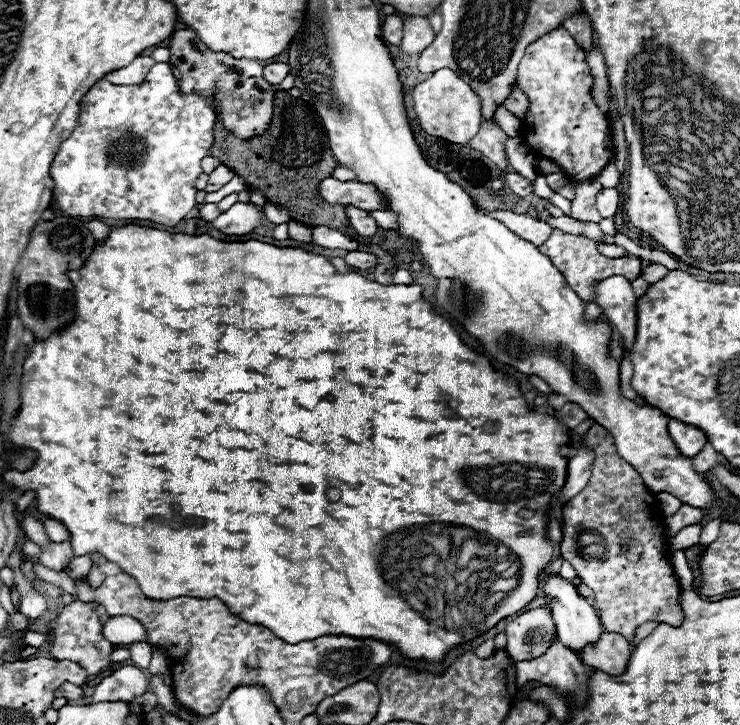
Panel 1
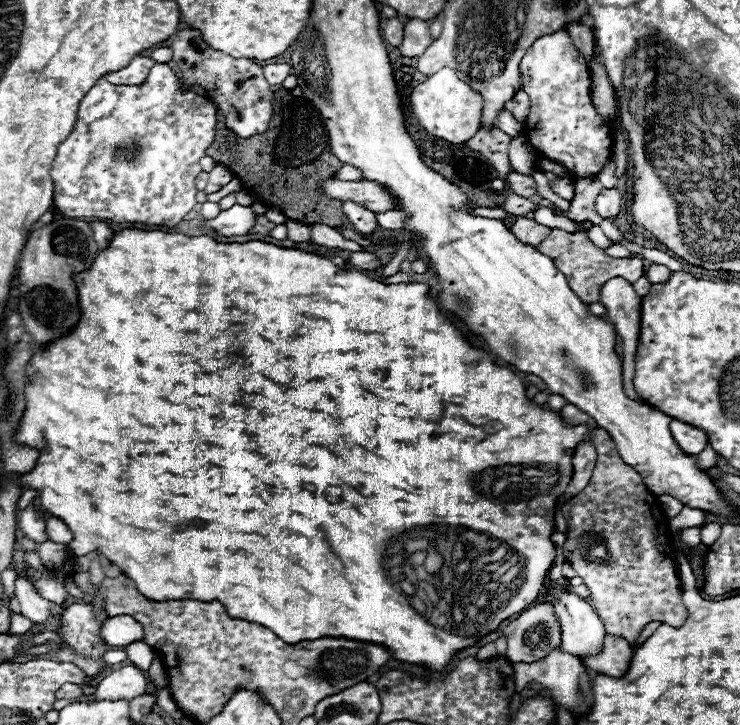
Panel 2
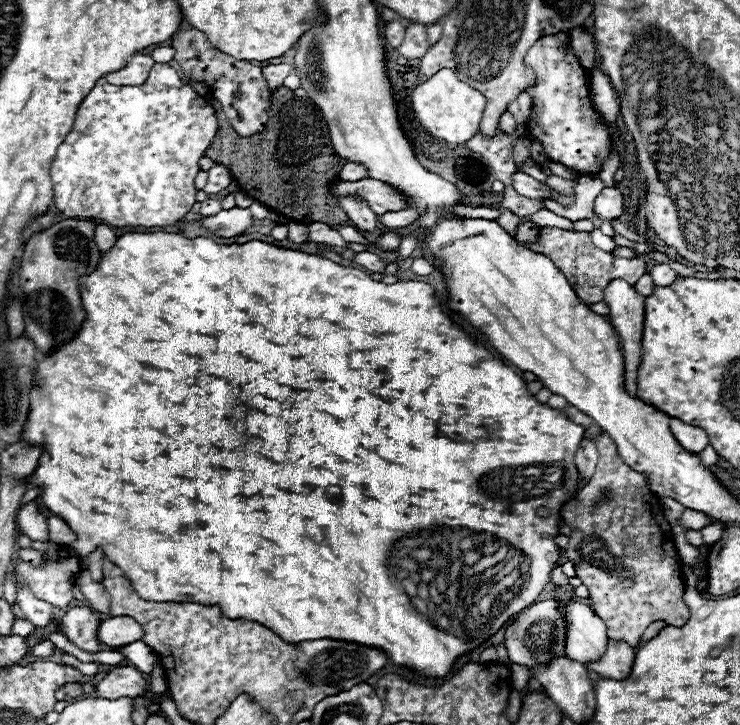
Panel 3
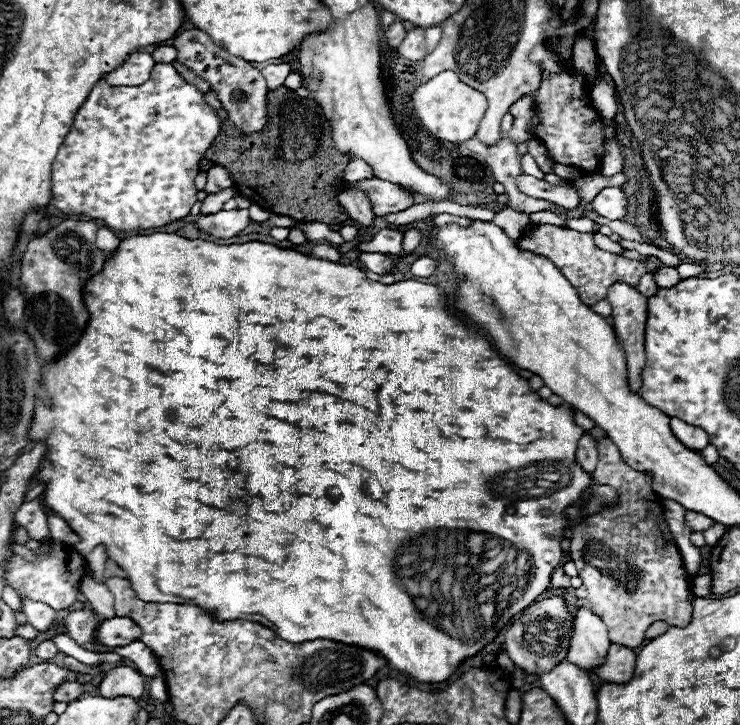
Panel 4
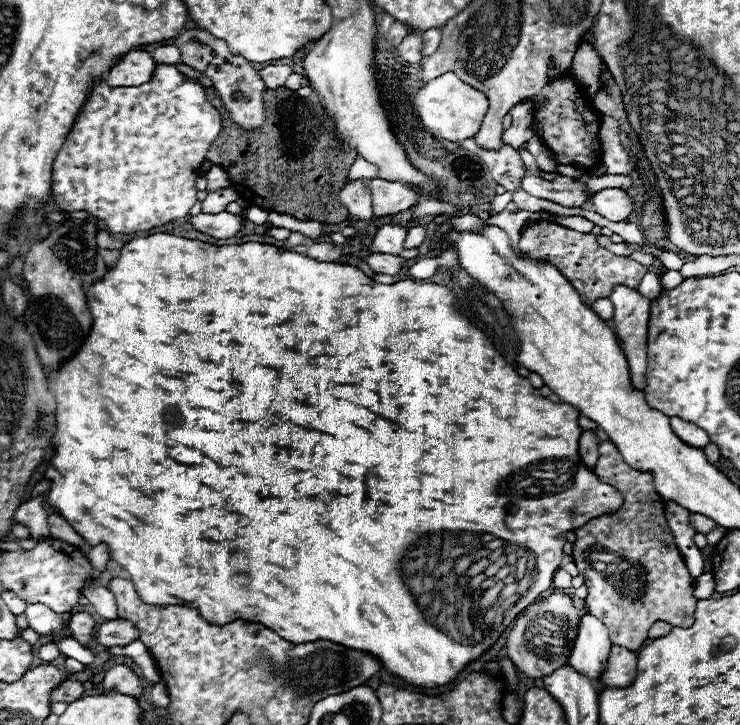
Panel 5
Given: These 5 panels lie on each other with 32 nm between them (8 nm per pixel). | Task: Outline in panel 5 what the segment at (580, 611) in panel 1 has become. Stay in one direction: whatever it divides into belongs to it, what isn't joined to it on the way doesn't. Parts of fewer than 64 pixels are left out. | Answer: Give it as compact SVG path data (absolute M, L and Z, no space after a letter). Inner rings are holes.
M584 612L580 616L578 634L574 638L568 662L576 666L576 670L580 670L582 674L588 674L588 678L598 680L600 672L606 666L610 646L612 644L608 640L606 626L590 612Z

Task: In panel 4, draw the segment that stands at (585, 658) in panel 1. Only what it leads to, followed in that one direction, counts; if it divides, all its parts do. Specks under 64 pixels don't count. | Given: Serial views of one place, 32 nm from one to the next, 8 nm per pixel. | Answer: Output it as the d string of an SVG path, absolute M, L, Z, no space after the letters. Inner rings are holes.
M610 644L604 662L596 668L600 680L606 682L628 682L634 674L636 652L622 644Z

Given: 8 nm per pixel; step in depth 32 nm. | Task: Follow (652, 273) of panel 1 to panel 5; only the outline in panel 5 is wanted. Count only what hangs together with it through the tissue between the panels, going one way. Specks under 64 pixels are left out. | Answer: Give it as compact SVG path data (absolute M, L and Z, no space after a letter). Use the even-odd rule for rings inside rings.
M662 270L662 274L660 274L660 284L662 284L662 288L666 288L666 290L672 290L672 288L676 288L680 282L682 282L684 278L680 276L680 272L676 272L676 270Z

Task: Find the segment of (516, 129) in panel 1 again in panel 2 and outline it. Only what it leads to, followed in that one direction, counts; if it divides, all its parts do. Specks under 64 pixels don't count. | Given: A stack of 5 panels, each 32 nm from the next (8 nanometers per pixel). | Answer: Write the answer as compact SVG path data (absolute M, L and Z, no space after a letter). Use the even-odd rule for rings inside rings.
M500 110L498 118L496 118L496 126L506 132L508 136L518 136L518 120L508 112L508 110Z

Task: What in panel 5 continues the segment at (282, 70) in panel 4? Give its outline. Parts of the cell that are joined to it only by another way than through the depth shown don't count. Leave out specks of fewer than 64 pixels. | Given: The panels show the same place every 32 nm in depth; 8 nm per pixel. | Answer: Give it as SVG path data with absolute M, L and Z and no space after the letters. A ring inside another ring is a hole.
M266 66L264 70L260 70L260 76L264 78L268 90L276 90L276 86L284 86L290 74L292 74L290 66Z

